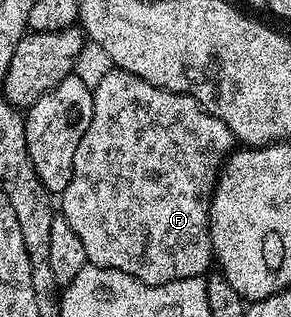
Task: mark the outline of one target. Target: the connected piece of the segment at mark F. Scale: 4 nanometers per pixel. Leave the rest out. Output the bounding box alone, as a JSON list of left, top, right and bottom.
[60,69,235,286]

